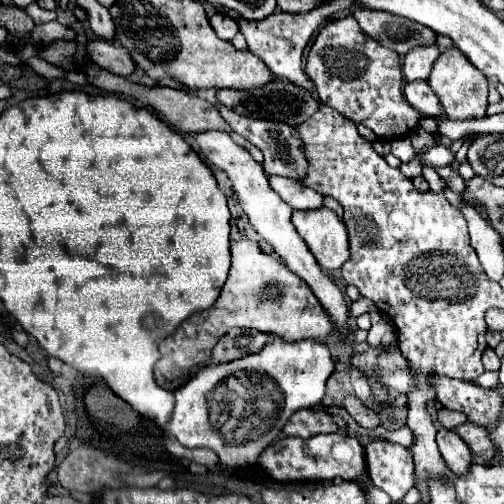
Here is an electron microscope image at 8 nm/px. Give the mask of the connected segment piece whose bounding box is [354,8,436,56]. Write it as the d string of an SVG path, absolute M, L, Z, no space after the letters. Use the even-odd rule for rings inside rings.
M356 8L354 18L370 38L380 42L382 46L388 46L400 56L408 54L408 50L416 46L436 44L436 34L430 28L416 24L408 18L400 18L388 12L364 10L364 8Z

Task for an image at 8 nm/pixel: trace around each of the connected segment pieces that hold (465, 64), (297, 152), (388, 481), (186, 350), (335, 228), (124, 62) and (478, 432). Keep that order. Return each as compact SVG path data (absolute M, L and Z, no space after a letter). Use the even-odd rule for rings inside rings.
M448 48L440 54L436 60L430 80L428 80L432 92L438 96L440 104L444 106L444 114L448 120L476 120L486 116L488 108L488 80L486 76L476 70L460 50Z
M218 106L218 110L236 134L244 136L248 142L252 142L254 146L258 146L262 150L262 154L264 154L262 166L264 166L266 174L276 174L276 176L284 176L284 178L290 178L296 182L304 182L304 174L308 170L308 160L304 158L304 142L300 142L300 138L296 138L296 126L290 126L284 122L240 116L226 106Z
M370 440L366 444L366 466L370 482L400 502L414 486L414 460L408 448L388 440Z
M242 238L232 244L230 252L232 266L216 304L186 318L174 334L160 342L162 358L154 366L154 376L164 390L174 392L190 378L200 362L208 362L212 348L230 328L252 328L288 342L304 338L324 340L332 332L332 322L310 286L292 274L278 258L266 254L258 242Z
M296 210L292 224L322 270L336 270L350 258L346 226L332 210Z
M96 38L88 44L86 54L92 60L92 64L96 64L112 74L128 76L134 70L134 62L132 62L128 50L116 42L106 42L106 40Z
M470 422L454 428L454 432L468 444L468 448L472 450L472 454L484 458L484 460L490 460L494 456L494 446L488 438L488 432L486 428L482 426L472 426Z

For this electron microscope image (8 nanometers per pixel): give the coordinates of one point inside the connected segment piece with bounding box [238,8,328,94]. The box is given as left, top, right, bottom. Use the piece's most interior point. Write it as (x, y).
(279, 40)

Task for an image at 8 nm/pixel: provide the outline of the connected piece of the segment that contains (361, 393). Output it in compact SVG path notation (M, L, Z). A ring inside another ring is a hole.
M356 378L356 380L354 380L354 392L356 392L356 398L358 398L360 402L368 402L368 398L370 398L370 388L368 388L366 378Z

